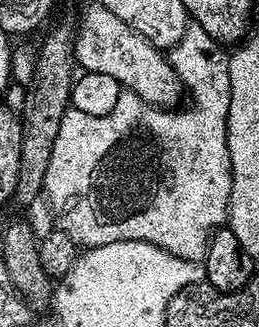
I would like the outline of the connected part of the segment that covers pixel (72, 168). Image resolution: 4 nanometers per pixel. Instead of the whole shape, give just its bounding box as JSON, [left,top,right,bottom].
[43,23,232,261]

